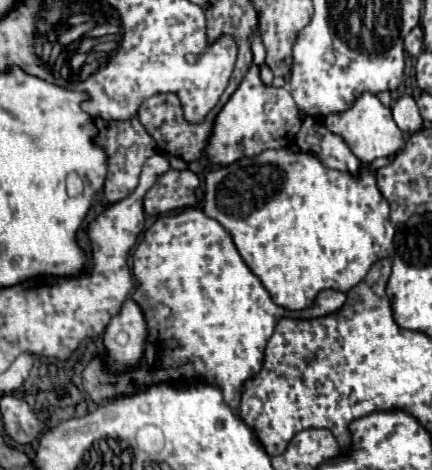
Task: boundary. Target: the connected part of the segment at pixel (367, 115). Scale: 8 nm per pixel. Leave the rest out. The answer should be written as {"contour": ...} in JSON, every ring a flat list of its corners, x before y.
{"contour":[[364,93,356,99,352,109,338,114,328,115,329,131,342,135,350,147,350,151,358,157,360,163,370,165,378,157,392,157,404,147,404,135,392,119,392,111,384,107,376,95]]}

